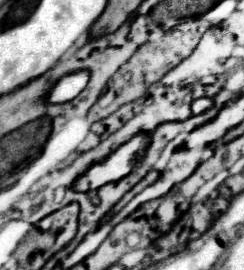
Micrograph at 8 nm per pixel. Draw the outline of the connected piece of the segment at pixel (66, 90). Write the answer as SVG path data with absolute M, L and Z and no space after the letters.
M78 71L78 73L68 73L64 75L52 89L50 89L50 103L66 103L72 101L88 83L88 71Z

